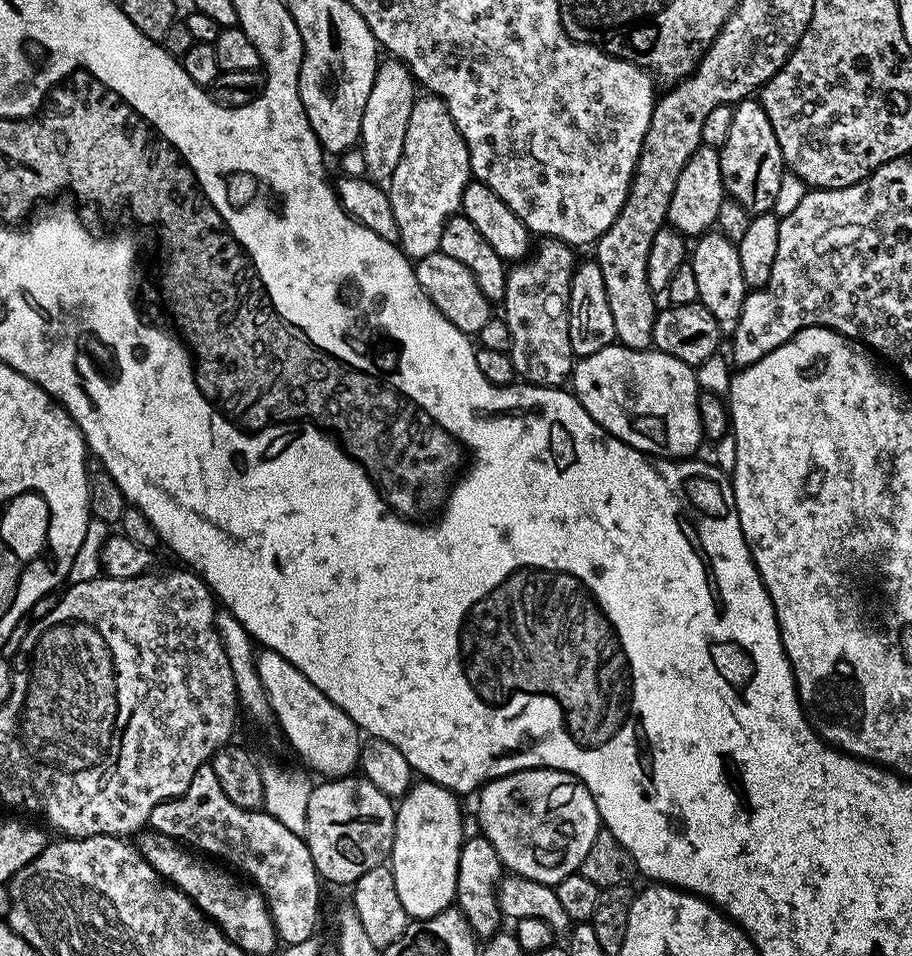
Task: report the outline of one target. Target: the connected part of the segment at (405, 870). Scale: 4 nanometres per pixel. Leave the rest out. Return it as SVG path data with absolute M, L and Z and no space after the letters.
M421 779L413 783L395 805L396 825L390 867L394 874L394 890L398 890L398 899L412 920L425 920L453 907L460 847L466 839L460 800L461 797L449 788Z

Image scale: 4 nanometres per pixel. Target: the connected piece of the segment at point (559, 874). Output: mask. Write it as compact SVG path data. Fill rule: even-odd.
M527 768L489 780L479 789L479 831L498 850L501 865L511 875L551 884L577 875L594 838L602 831L590 790L569 772Z

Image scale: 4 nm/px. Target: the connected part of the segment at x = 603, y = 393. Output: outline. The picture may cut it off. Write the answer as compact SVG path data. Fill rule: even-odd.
M617 342L598 350L598 354L581 356L572 365L570 388L586 414L602 425L612 436L618 437L631 448L670 460L683 460L697 455L700 440L705 439L700 421L698 402L702 391L696 385L697 369L665 352L626 348Z

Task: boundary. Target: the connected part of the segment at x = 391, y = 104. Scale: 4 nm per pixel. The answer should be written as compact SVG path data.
M395 58L385 59L375 69L374 86L366 100L362 114L362 130L358 146L362 150L366 163L367 177L376 182L386 182L396 170L404 150L404 139L413 104L418 97L418 90L412 72L407 65Z

